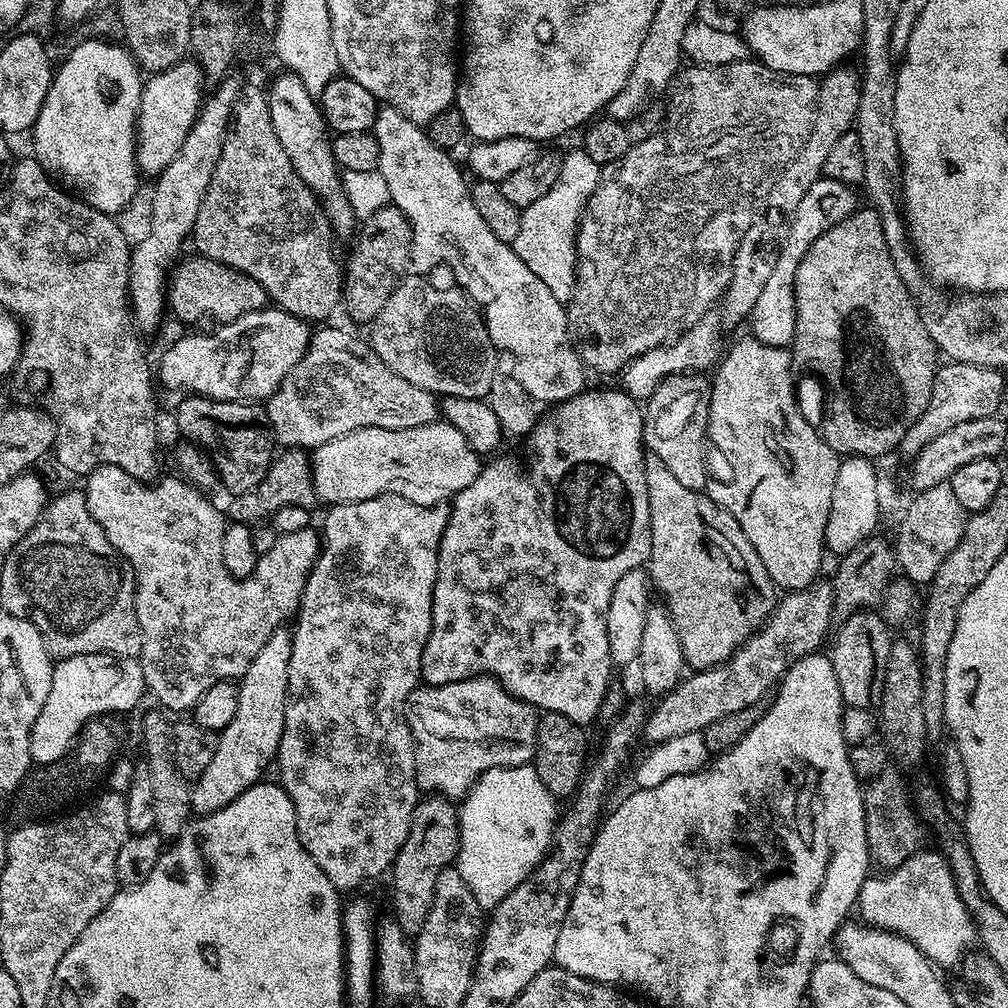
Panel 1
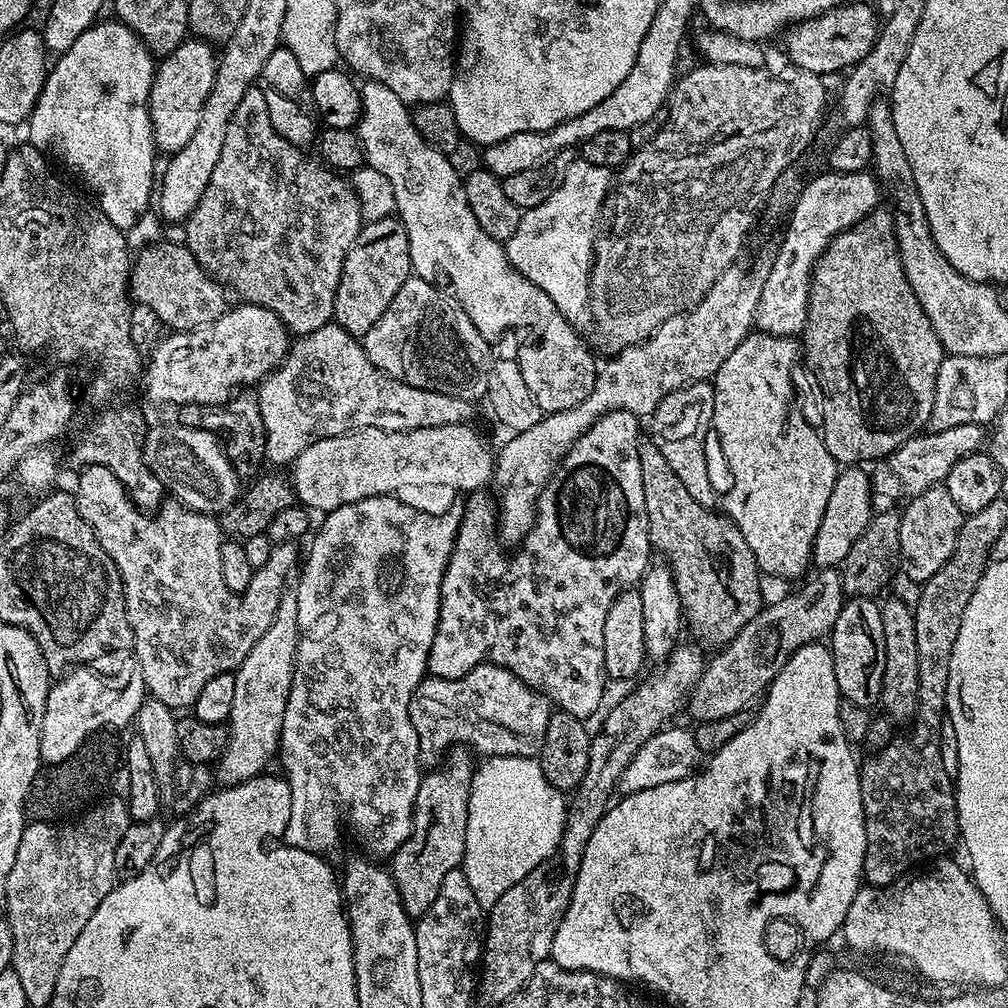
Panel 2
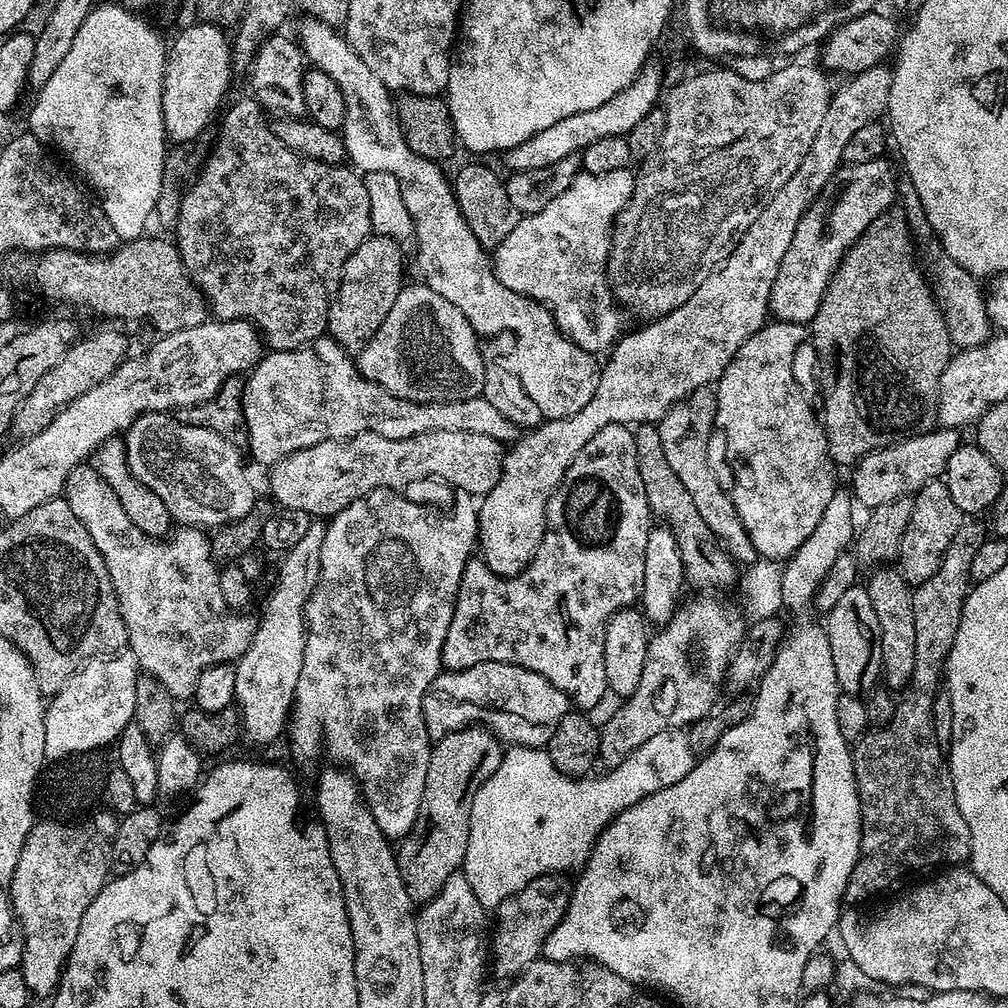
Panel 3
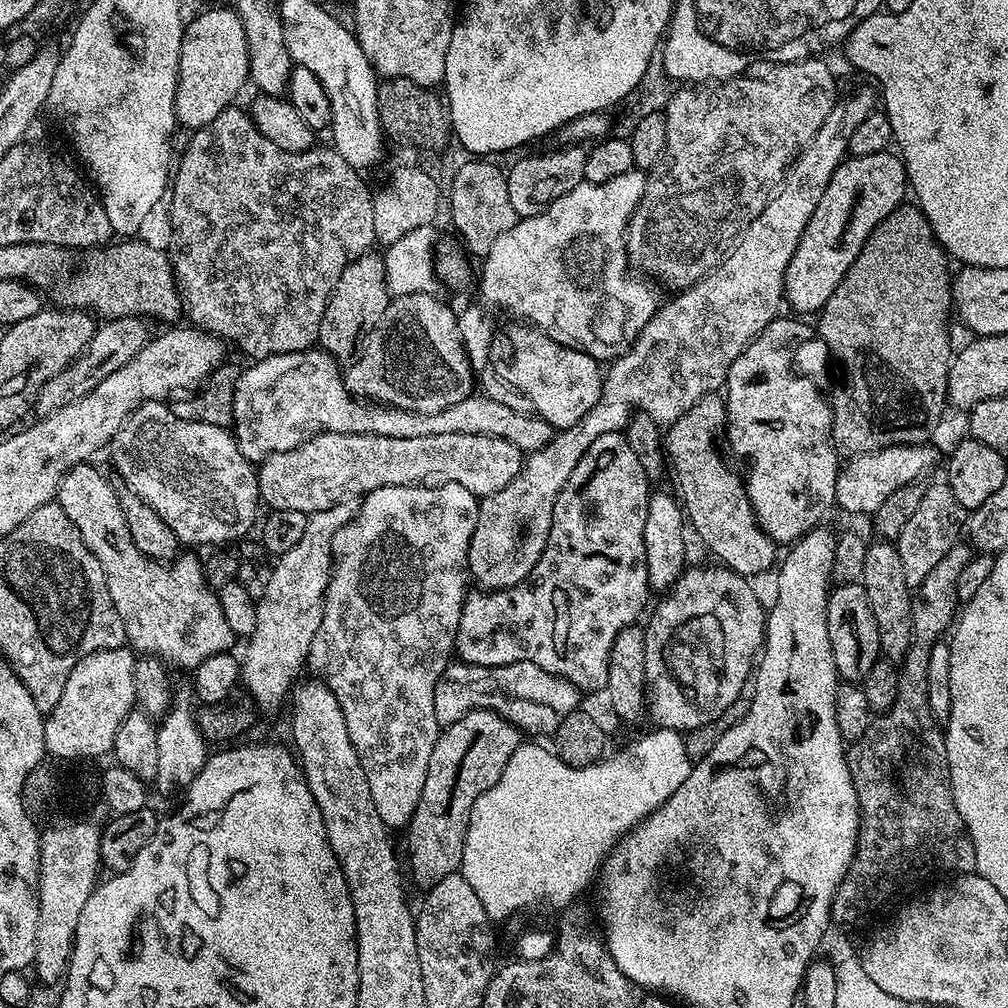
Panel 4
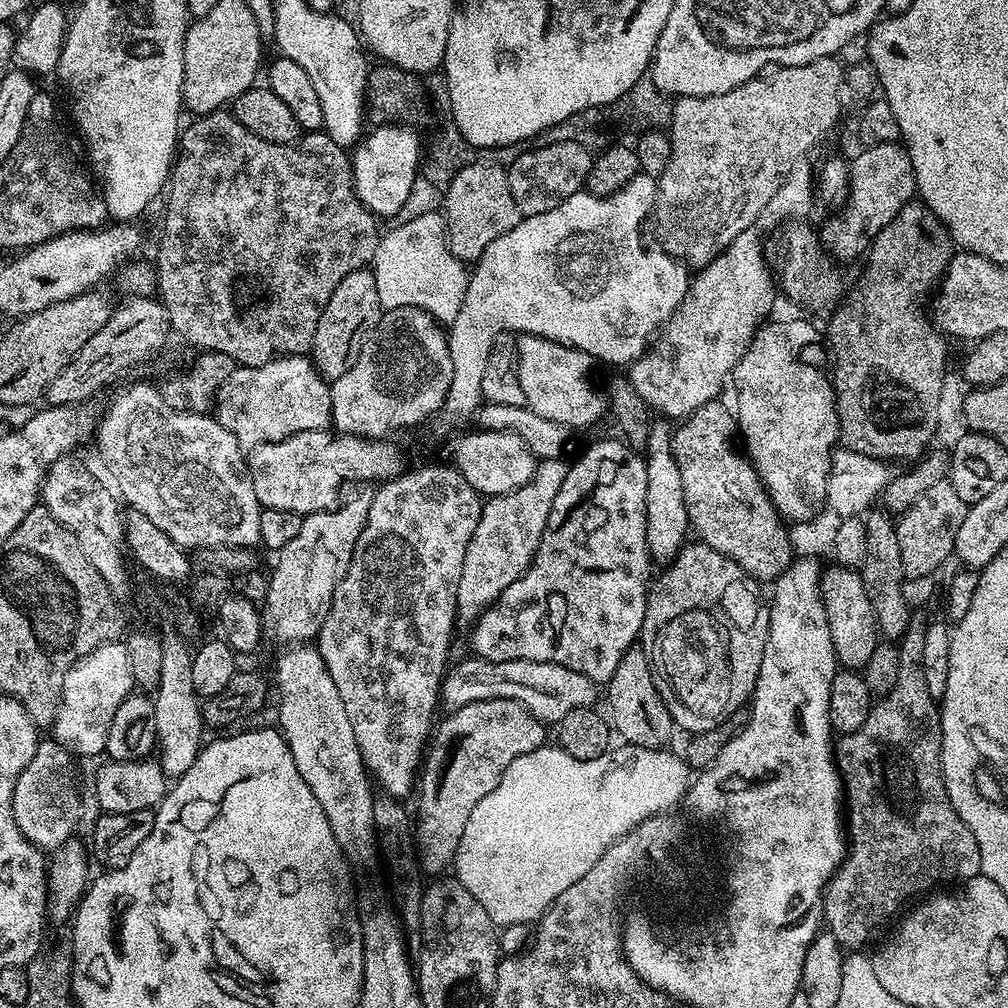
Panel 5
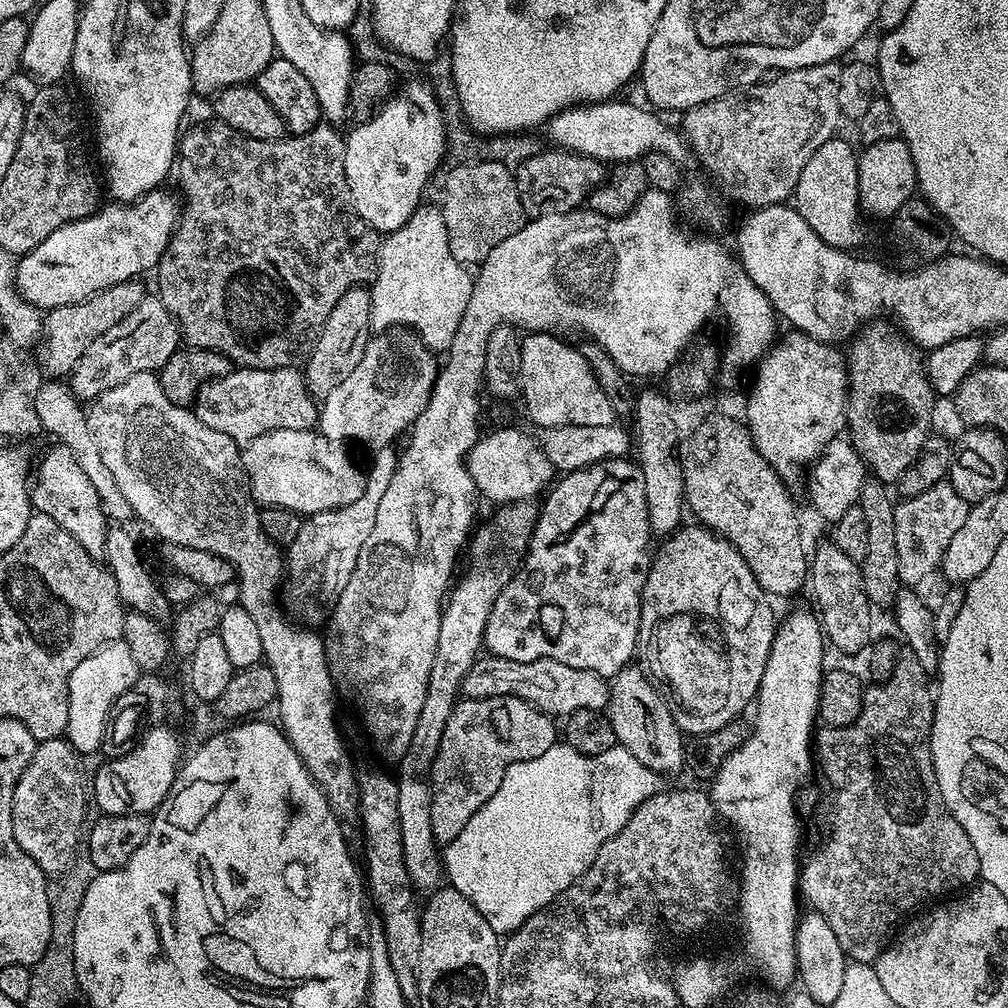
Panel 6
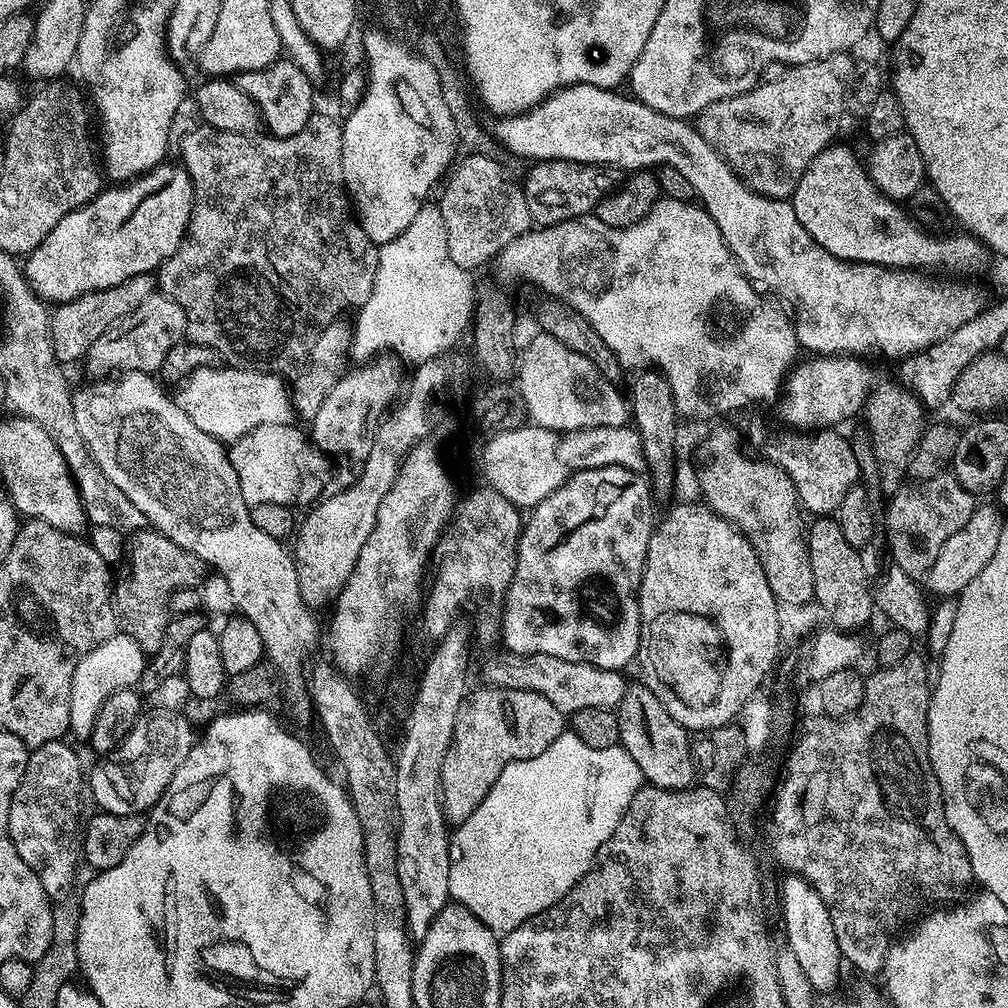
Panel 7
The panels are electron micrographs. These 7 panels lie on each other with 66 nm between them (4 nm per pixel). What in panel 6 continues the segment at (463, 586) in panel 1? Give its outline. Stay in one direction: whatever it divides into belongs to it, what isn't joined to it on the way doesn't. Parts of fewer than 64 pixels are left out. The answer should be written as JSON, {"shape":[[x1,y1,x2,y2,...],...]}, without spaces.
{"shape":[[632,458,603,460,597,464,591,464,585,468,579,468,561,475,555,481,551,491,543,497,543,500,544,505,541,503,538,508,536,528,532,531,532,537,528,539,528,550,522,557,522,567,513,575,512,581,498,594,498,598,494,602,494,610,490,610,490,618,486,622,486,630,484,631,483,647,487,651,489,648,492,651,489,653,495,658,506,658,514,662,553,660,554,662,562,662,566,666,585,668,605,678,614,677,618,674,618,670,622,670,627,664,633,663,638,652,640,599,642,598,644,583,648,577,648,567,652,565,653,558,650,548,648,552,648,543,654,540,654,533,648,521,646,482,642,480,642,470,639,463]]}

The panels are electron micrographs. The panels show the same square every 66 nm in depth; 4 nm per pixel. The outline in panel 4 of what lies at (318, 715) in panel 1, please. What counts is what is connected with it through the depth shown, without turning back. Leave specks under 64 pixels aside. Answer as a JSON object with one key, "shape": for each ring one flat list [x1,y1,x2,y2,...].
{"shape":[[436,482,433,488,424,488,423,483,403,484,402,486,382,486,378,490,367,493,359,501,352,520,342,526,332,539,332,577,324,595,324,613,322,626,318,626,318,634,314,634,314,642,308,651,309,669,313,668,319,679,338,698,342,714,346,718,346,730,350,730,352,741,356,747,358,758,362,762,362,770,366,770,366,778,372,784,374,806,378,806,378,814,389,829,403,829,412,819,418,806,418,798,422,794,422,786,426,786,426,770,430,770,430,754,434,750,434,742,438,742,442,725,438,722,434,710,434,690,447,670,454,656,456,647,456,631,462,618,462,606,466,589,470,584,468,574,468,551,470,538,474,538,474,526,478,526,478,510,480,500,466,490,466,486,458,486,458,482]]}

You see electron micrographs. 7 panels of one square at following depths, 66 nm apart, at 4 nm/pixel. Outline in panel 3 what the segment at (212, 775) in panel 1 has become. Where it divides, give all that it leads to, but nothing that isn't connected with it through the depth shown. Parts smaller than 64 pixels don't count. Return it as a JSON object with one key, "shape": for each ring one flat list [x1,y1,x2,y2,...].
{"shape":[[314,522,310,530,298,541,298,546,294,550,283,553,280,564,280,573,276,576,276,585,272,588,272,593,268,596,268,601,264,604,264,613,259,613,256,633,240,659,235,661,236,677,234,686,236,687,235,707,240,709,240,722,243,735,248,736,252,744,272,744,280,735,285,735,286,725,290,720,292,702,296,699,296,687,298,686,298,674,302,674,302,658,306,650,306,638,308,637,308,621,306,613,308,611,308,599,316,585,316,579,320,573,320,559,322,558,322,538,324,537,325,525]]}

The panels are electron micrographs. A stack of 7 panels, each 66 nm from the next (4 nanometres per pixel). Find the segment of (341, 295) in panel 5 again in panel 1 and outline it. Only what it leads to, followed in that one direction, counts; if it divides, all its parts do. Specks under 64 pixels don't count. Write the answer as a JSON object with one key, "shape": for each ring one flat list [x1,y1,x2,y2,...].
{"shape":[[389,202,382,210,374,214,363,217,358,228,360,241,356,244,356,253,353,254,346,271,342,276,342,304,348,307,348,312,357,320,364,324,375,321,380,313,384,311,386,302,392,296,394,289,401,283,404,271,408,268,408,255,414,252,412,246,412,224,406,218,404,211,395,204]]}

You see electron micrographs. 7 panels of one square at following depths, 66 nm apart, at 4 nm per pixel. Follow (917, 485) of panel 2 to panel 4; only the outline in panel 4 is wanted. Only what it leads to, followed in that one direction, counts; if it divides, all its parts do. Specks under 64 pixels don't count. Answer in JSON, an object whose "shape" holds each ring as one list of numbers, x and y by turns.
{"shape":[[931,443,899,444,889,448,877,448,875,452,853,455,848,465,836,474,836,504,848,512,875,513,882,502,907,484,923,481,923,476,936,464,938,452]]}

